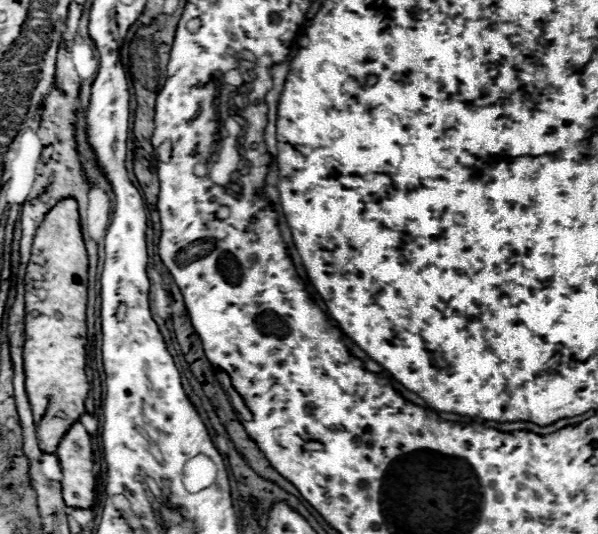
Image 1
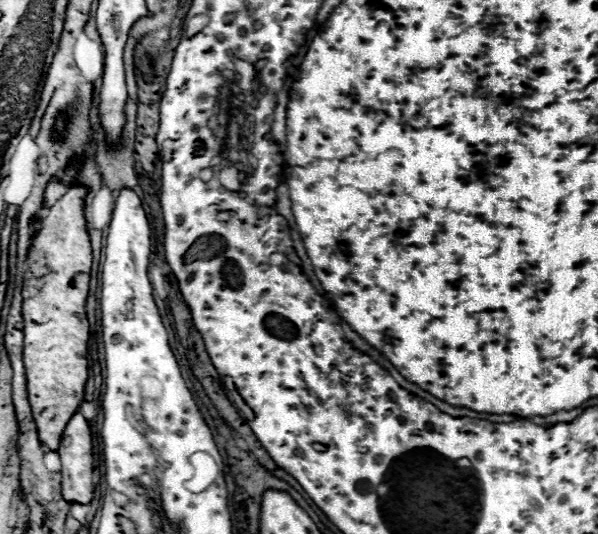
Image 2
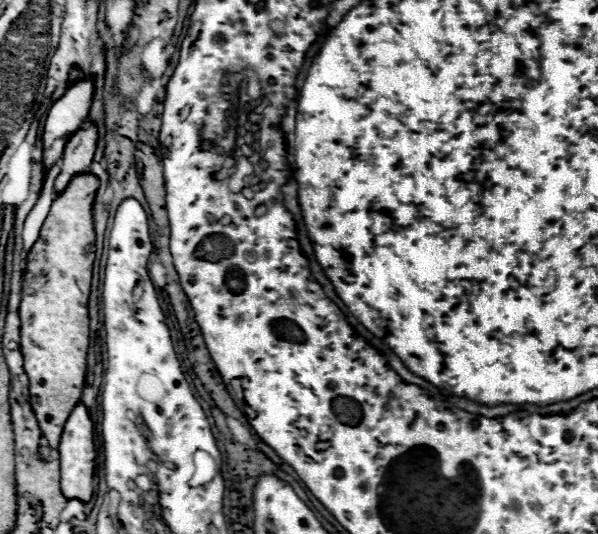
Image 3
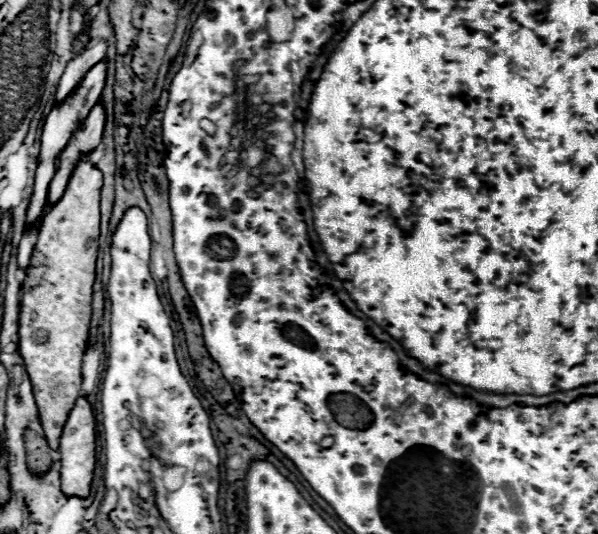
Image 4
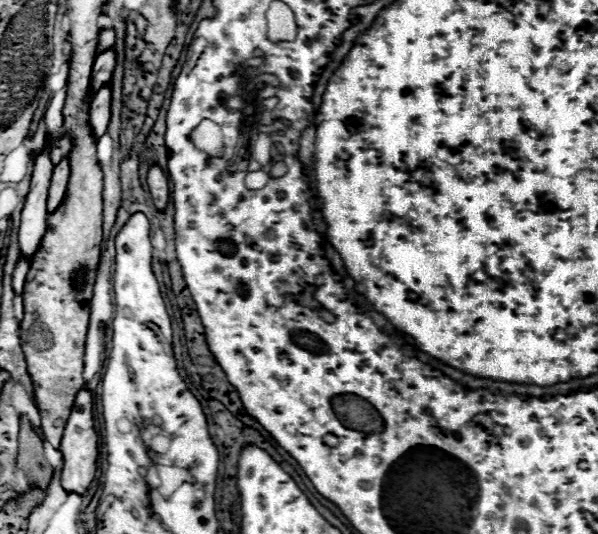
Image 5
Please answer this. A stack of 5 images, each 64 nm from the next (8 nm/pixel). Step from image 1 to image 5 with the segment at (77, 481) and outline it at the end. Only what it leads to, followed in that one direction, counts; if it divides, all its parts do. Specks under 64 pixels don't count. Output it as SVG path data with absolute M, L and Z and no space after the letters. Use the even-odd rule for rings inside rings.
M80 390L74 400L74 408L70 412L70 418L66 422L62 442L60 442L60 452L62 452L62 488L66 492L74 494L84 494L94 480L96 474L96 460L98 460L98 434L94 430L94 420L92 420L92 394L88 390Z

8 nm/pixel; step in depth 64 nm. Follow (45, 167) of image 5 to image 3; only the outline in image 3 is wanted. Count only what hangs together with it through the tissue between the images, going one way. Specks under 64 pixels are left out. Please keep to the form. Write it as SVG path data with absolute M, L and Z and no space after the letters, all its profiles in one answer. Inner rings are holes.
M80 82L66 92L64 98L54 102L44 126L44 166L50 168L64 152L72 134L80 128L92 102L94 84Z

